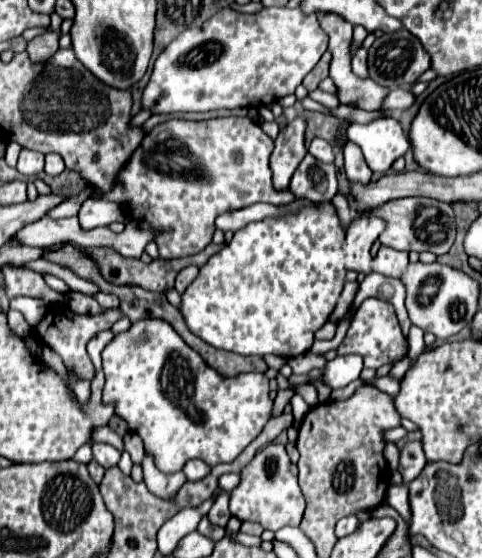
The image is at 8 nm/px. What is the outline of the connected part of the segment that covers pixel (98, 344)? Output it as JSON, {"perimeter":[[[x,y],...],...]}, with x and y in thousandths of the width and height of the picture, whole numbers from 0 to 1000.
{"perimeter":[[[224,591],[224,595],[212,595],[212,599],[203,599],[199,606],[191,606],[191,609],[183,613],[183,638],[187,638],[191,652],[199,656],[199,663],[212,659],[210,631],[216,620],[228,613],[228,606],[237,606],[237,599]]]}

